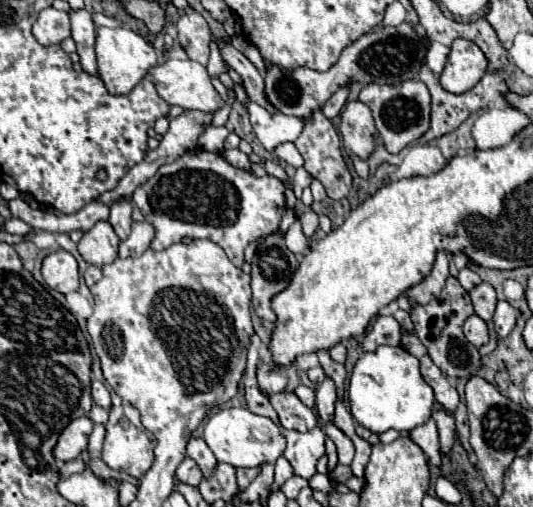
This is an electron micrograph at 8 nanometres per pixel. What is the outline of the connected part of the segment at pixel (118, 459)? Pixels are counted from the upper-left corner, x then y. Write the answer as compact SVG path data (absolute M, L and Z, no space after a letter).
M129 403L111 405L109 421L105 423L105 429L107 429L107 435L105 435L105 443L103 443L103 461L111 469L125 471L125 473L129 473L129 475L133 475L137 479L143 477L145 471L153 463L155 441L153 441L153 433L143 427L139 411L133 405L129 405Z

